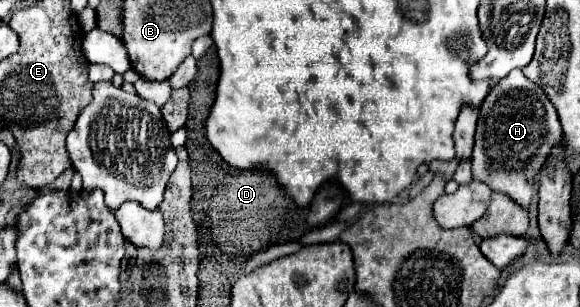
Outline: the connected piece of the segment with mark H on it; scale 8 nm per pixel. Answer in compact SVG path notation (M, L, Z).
M512 70L506 78L502 78L502 82L492 86L486 102L480 106L472 152L472 176L528 208L536 174L560 140L562 126L548 96L540 86L528 80L522 70Z

